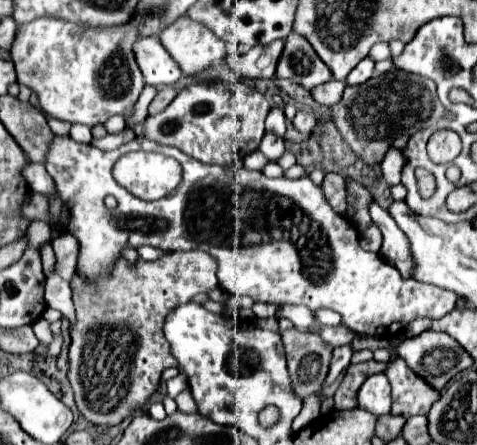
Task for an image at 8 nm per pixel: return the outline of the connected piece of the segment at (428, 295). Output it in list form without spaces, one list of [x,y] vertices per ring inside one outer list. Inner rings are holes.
[[[56,136],[48,156],[46,156],[48,174],[56,182],[56,190],[64,200],[64,214],[62,214],[62,228],[72,232],[80,242],[78,254],[78,272],[84,274],[88,280],[94,280],[96,274],[108,272],[114,260],[120,256],[124,246],[138,248],[142,244],[160,248],[160,250],[204,250],[210,252],[218,260],[218,280],[224,290],[236,296],[252,296],[256,302],[274,302],[274,304],[304,304],[310,310],[330,308],[340,312],[342,324],[348,326],[356,334],[380,334],[392,336],[400,328],[408,326],[408,322],[416,318],[430,318],[438,320],[444,318],[450,310],[454,310],[456,294],[452,290],[418,282],[414,278],[406,280],[400,272],[386,264],[378,254],[362,250],[358,242],[356,228],[340,214],[332,210],[328,200],[322,194],[322,188],[316,186],[308,176],[300,180],[288,178],[266,178],[258,170],[242,168],[232,172],[222,166],[202,164],[178,148],[164,146],[152,142],[144,136],[136,136],[128,144],[122,144],[116,150],[104,152],[90,144],[80,144],[72,138]],[[132,150],[150,150],[162,152],[166,156],[176,158],[182,164],[182,182],[174,188],[168,196],[156,202],[144,202],[124,188],[120,188],[112,178],[114,162]],[[112,194],[118,200],[116,210],[106,210],[104,196]]]

